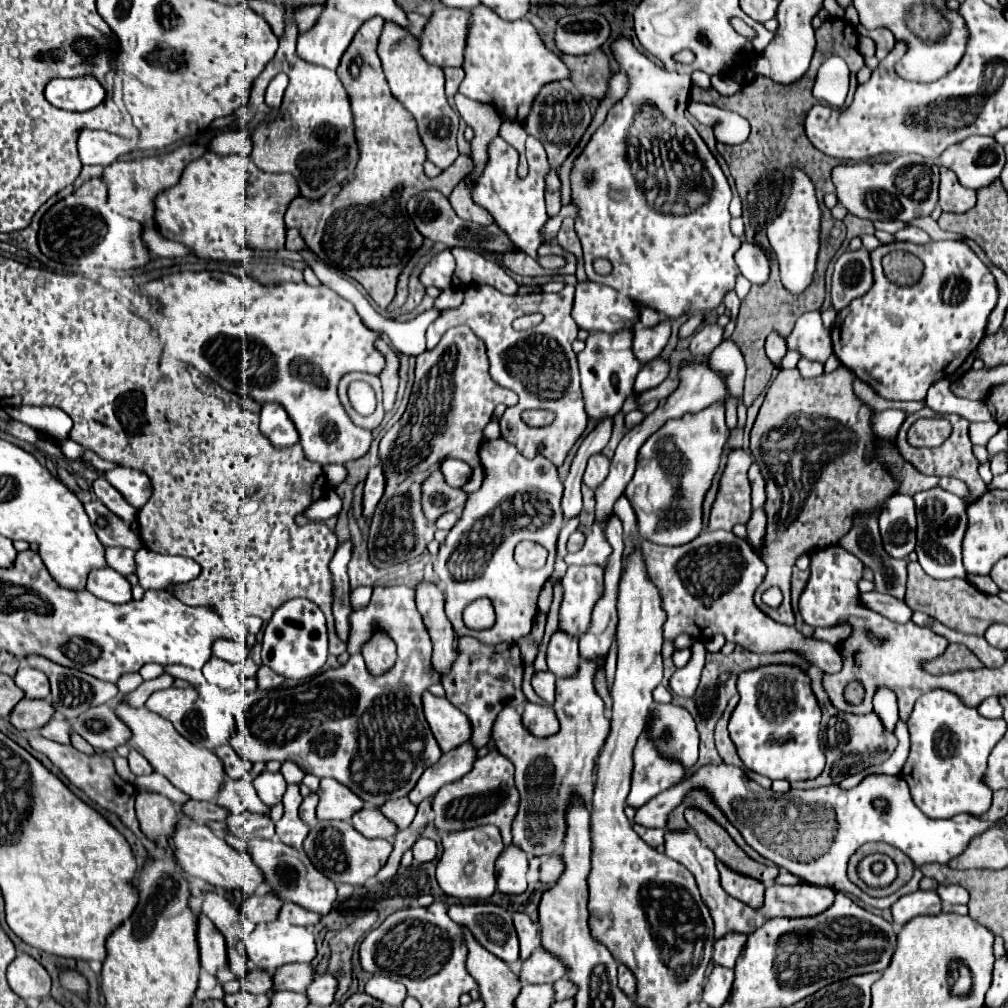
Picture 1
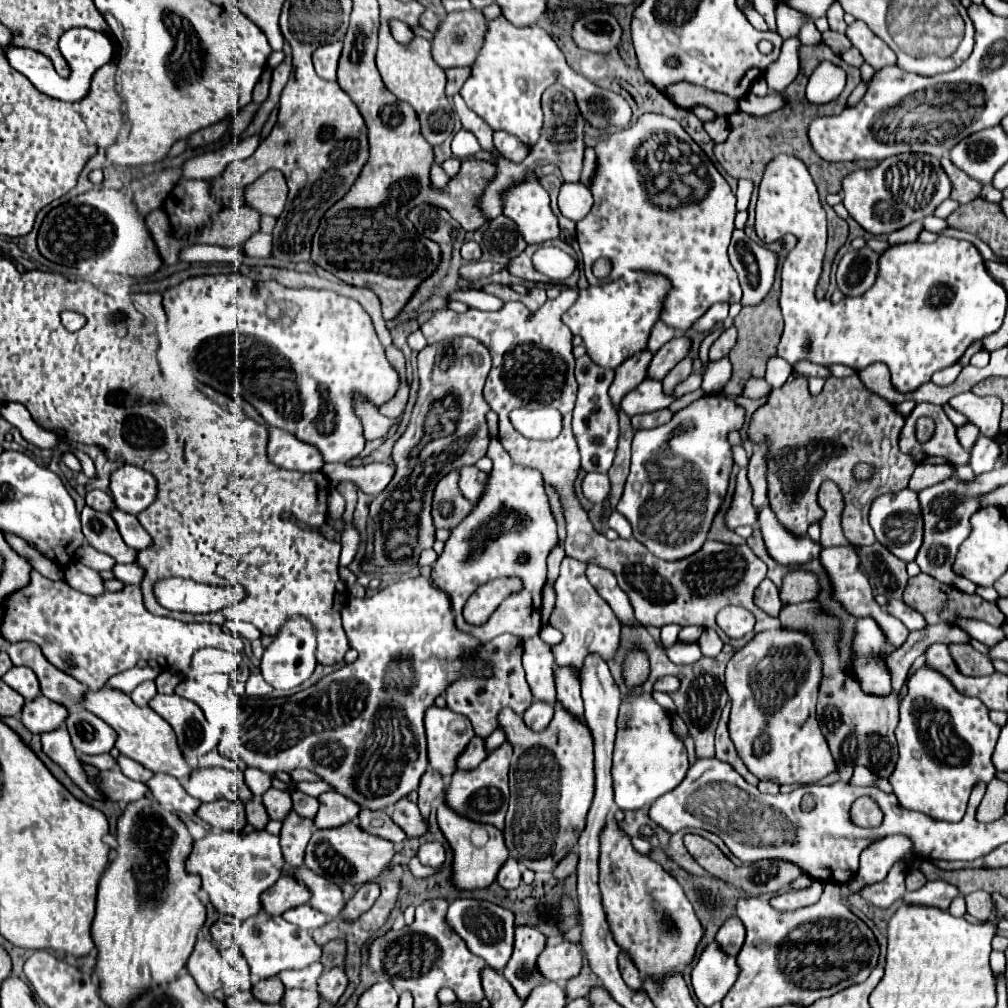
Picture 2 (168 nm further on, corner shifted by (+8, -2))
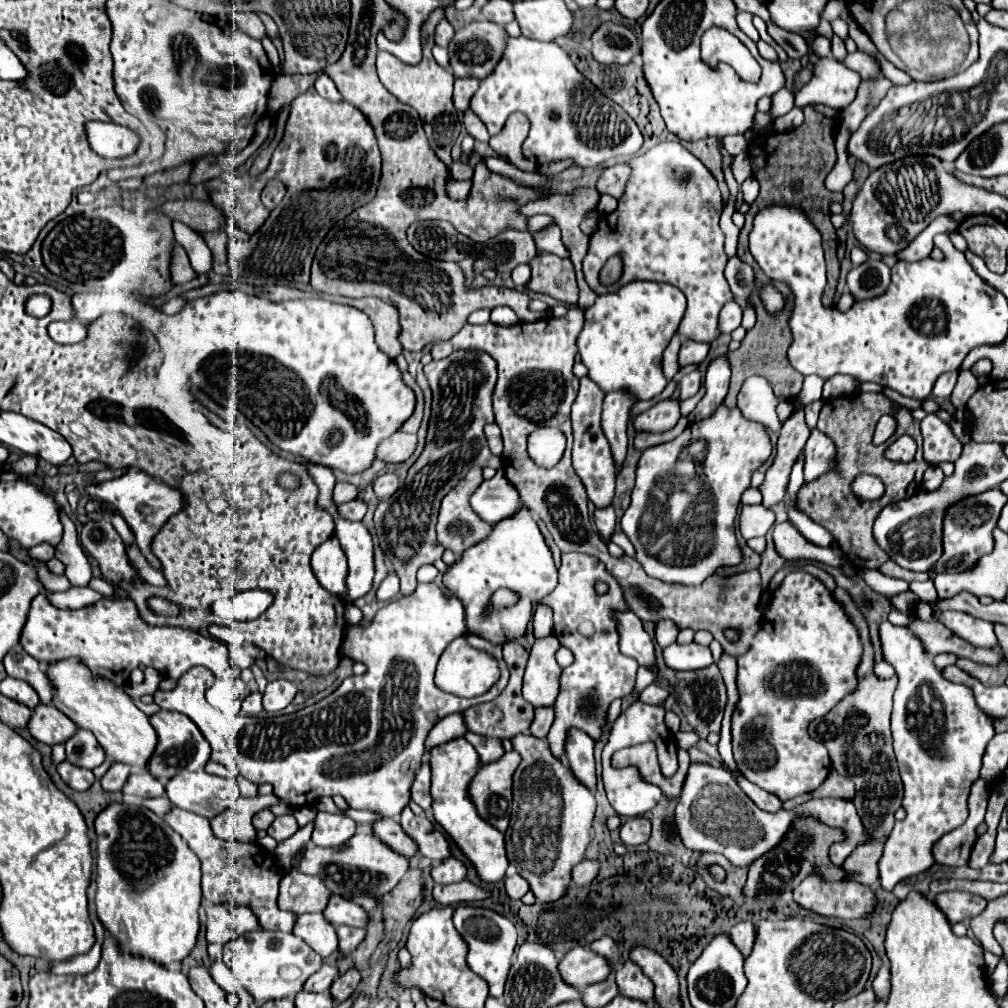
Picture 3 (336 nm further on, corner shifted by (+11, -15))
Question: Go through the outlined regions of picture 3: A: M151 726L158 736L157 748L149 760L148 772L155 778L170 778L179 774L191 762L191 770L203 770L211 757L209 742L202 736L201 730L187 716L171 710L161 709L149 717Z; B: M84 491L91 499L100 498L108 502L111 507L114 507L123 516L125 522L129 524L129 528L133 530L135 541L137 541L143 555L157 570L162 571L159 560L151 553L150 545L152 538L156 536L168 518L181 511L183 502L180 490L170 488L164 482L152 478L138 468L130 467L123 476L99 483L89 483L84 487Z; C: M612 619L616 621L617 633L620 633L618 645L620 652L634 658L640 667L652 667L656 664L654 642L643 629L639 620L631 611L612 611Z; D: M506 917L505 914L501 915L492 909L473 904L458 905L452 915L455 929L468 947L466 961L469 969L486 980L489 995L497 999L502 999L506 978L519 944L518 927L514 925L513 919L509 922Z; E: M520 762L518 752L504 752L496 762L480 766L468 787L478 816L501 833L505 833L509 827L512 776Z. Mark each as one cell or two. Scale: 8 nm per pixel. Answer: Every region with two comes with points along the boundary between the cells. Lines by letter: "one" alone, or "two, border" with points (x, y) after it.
A: one
B: one
C: one
D: one
E: one

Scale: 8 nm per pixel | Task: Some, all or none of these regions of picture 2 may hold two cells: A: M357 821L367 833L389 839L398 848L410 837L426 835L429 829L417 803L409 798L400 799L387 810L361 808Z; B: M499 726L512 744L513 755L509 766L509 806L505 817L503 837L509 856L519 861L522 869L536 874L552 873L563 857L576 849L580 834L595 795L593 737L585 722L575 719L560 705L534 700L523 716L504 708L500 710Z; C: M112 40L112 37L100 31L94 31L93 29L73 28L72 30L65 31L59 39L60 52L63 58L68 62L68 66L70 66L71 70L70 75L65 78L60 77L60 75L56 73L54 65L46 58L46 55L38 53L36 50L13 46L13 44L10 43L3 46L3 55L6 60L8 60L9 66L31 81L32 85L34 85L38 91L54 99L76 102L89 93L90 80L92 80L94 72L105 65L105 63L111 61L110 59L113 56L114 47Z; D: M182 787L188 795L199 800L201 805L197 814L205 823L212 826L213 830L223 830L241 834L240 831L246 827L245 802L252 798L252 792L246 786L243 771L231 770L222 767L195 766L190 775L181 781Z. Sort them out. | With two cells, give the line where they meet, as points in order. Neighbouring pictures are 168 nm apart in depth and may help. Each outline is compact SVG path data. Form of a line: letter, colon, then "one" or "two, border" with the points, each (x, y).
A: two, border (387, 810), (388, 815), (408, 838)
B: two, border (555, 704), (553, 716), (541, 730), (530, 728), (523, 721), (523, 716)
C: one
D: two, border (245, 801), (240, 798), (221, 798), (203, 803)

